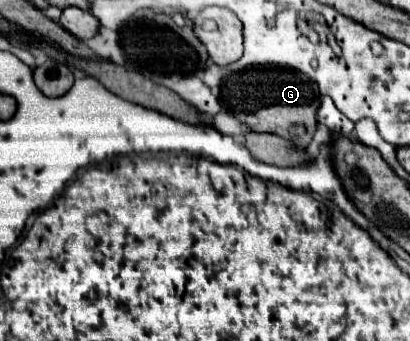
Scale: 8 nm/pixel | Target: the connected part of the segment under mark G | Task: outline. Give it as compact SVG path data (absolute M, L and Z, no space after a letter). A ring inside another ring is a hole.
M253 66L225 76L221 80L221 102L253 132L273 132L277 136L285 136L299 148L309 146L317 126L315 116L321 106L319 90L313 80L295 70L279 66Z

